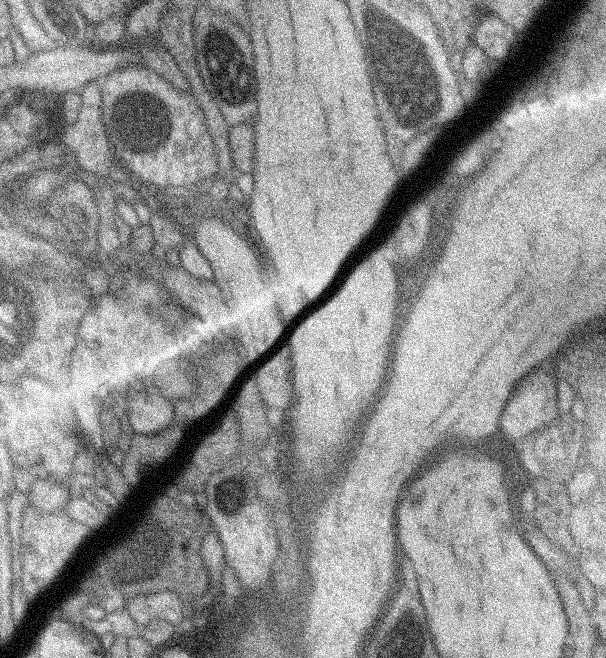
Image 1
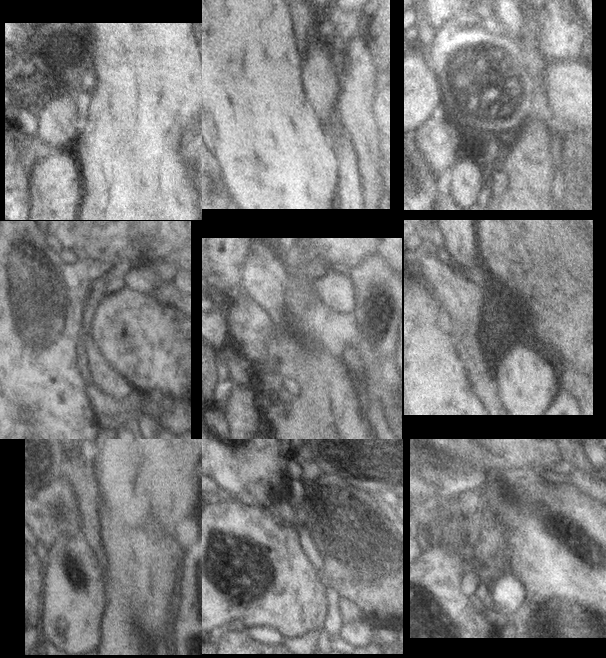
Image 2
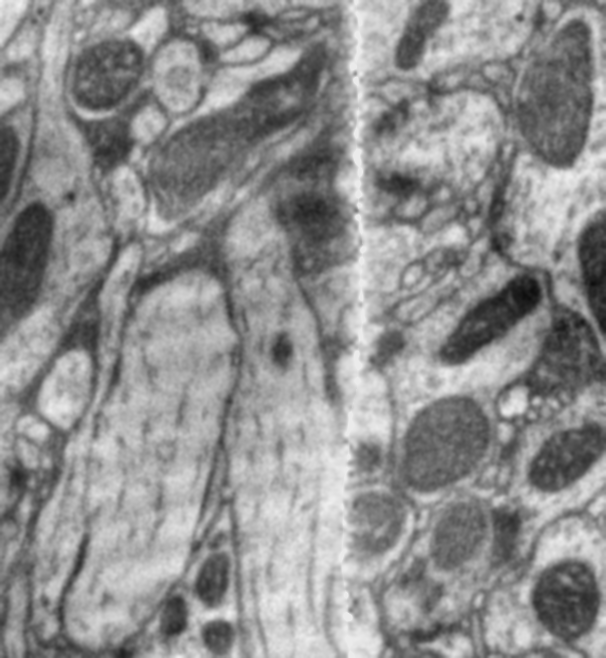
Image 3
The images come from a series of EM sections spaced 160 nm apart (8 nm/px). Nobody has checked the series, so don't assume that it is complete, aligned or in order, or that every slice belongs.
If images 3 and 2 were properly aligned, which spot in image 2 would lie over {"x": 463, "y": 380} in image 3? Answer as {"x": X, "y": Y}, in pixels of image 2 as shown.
{"x": 553, "y": 567}

